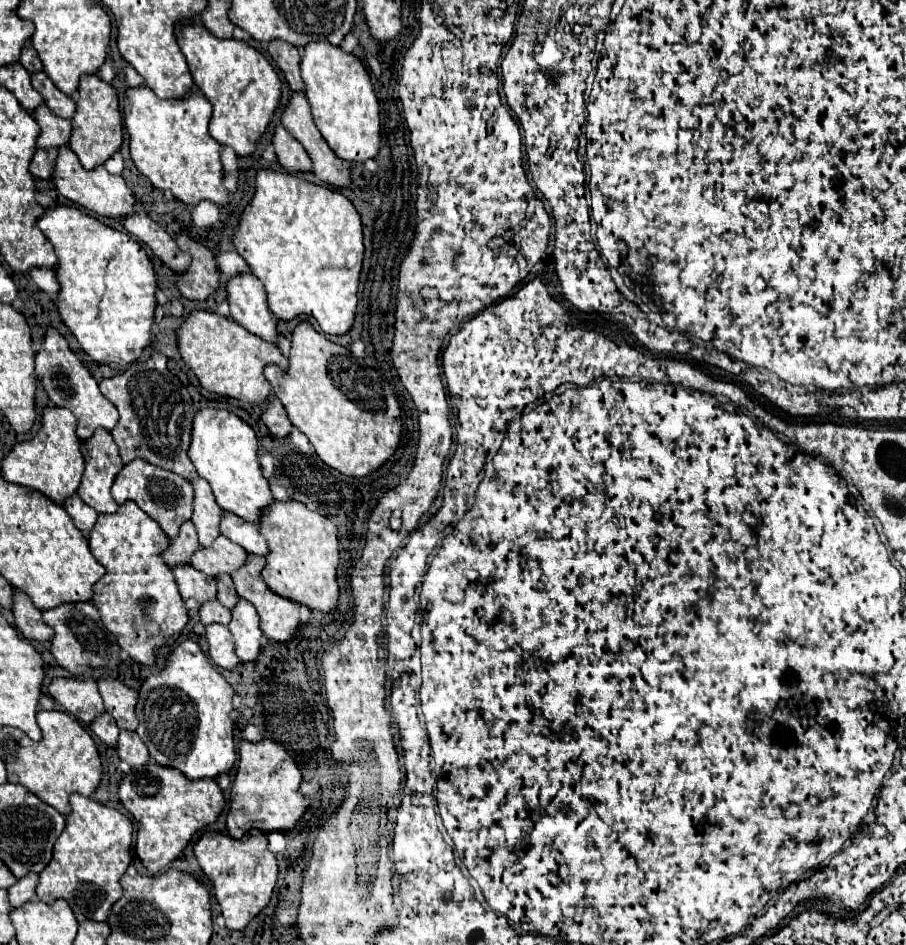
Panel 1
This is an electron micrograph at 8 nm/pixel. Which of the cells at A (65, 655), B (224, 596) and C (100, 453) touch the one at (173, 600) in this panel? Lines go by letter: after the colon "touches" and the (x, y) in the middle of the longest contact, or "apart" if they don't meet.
A: touches (106, 628)
B: apart
C: touches (110, 513)

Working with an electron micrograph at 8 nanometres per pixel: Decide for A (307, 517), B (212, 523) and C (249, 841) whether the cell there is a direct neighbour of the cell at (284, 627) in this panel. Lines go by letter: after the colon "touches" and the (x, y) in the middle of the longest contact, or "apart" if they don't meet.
A: touches (271, 588)
B: apart
C: apart

